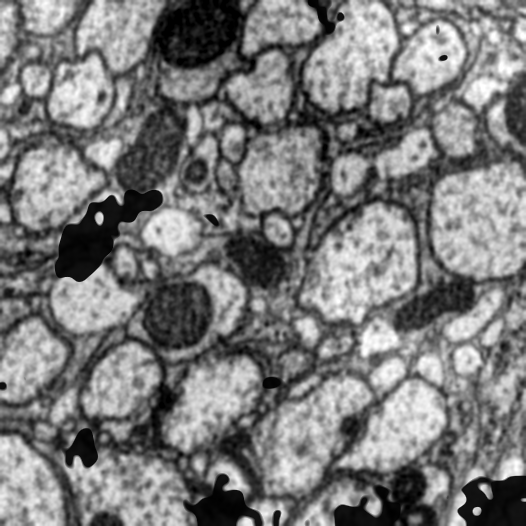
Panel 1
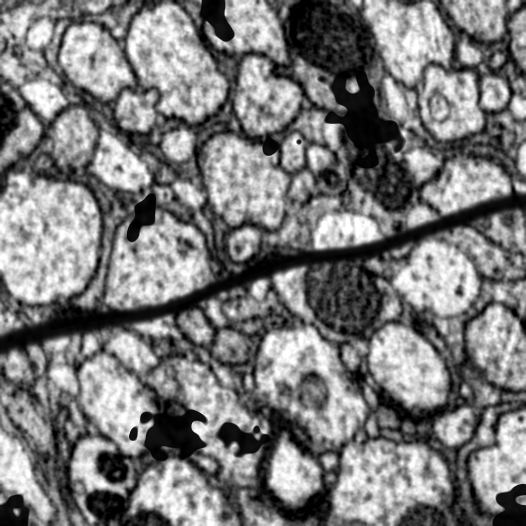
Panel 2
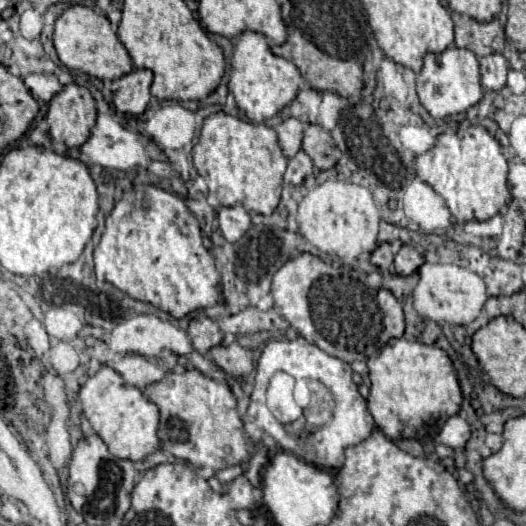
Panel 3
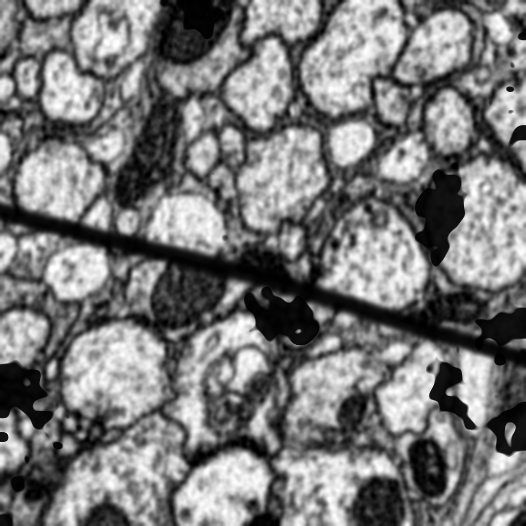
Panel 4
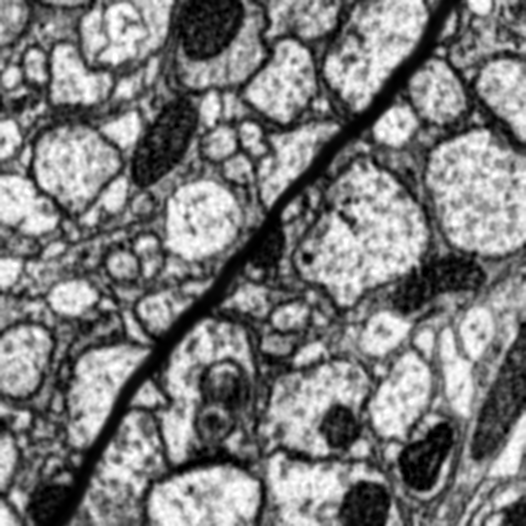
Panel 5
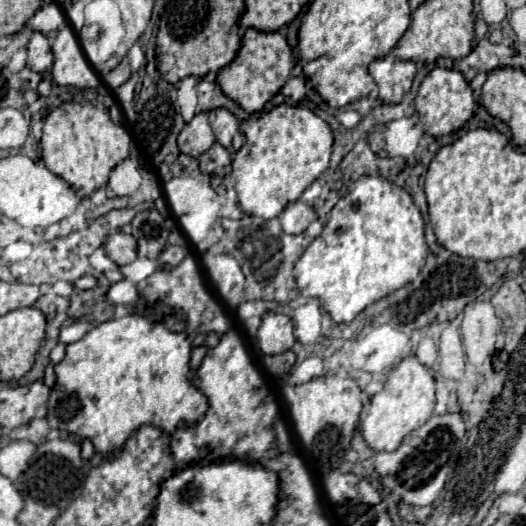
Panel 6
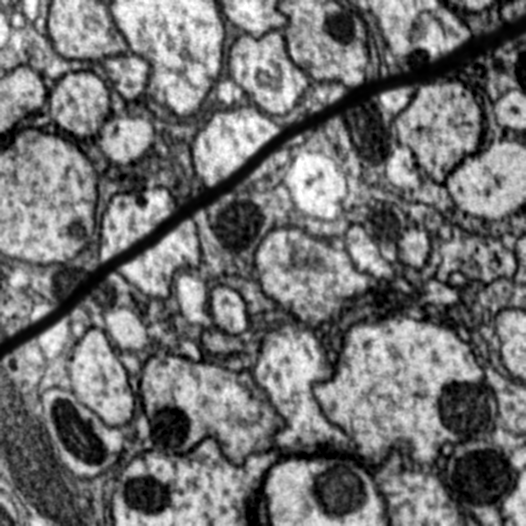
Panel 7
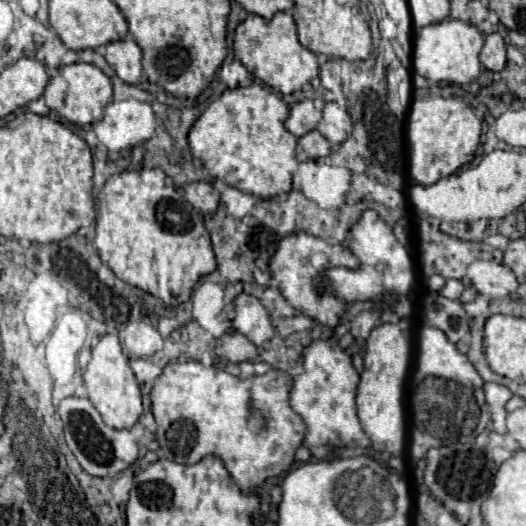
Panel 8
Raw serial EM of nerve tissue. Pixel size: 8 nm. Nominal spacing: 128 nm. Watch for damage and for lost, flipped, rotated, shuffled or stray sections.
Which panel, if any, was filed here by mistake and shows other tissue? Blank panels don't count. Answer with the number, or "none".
none

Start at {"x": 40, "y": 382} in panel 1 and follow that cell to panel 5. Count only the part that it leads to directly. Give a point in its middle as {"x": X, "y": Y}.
{"x": 17, "y": 359}

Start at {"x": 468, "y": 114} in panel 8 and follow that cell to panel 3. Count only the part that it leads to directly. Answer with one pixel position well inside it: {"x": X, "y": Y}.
{"x": 466, "y": 168}

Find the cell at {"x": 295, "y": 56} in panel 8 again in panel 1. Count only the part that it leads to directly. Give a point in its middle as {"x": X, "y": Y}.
{"x": 265, "y": 96}

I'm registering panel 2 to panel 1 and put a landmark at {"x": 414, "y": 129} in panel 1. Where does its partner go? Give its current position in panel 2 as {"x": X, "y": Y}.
{"x": 114, "y": 144}

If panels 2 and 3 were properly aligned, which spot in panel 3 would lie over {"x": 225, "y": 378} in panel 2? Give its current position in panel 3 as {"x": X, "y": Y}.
{"x": 228, "y": 393}

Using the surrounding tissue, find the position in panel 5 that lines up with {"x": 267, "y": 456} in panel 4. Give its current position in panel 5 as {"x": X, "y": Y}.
{"x": 256, "y": 468}

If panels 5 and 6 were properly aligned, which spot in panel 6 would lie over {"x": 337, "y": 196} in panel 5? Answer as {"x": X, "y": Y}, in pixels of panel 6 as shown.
{"x": 339, "y": 214}

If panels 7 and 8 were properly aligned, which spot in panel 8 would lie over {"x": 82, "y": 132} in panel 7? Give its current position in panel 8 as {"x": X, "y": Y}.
{"x": 83, "y": 122}

